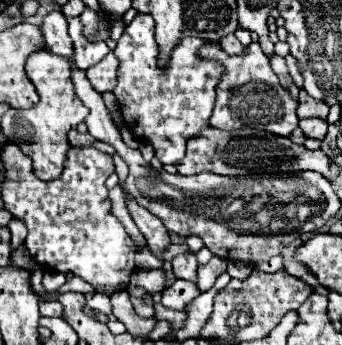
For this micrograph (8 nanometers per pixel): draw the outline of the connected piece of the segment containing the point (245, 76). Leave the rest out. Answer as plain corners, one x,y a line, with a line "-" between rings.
207,42
199,48
199,58
217,60
223,64
223,72
217,84
217,100
213,114
209,118
209,126
219,130
235,130
253,126
265,132
271,132
275,136
291,136
291,132
297,128
297,102
289,96
287,90
279,86
279,78
271,70
269,58
263,54
259,42
251,42
243,54
229,56
219,42

